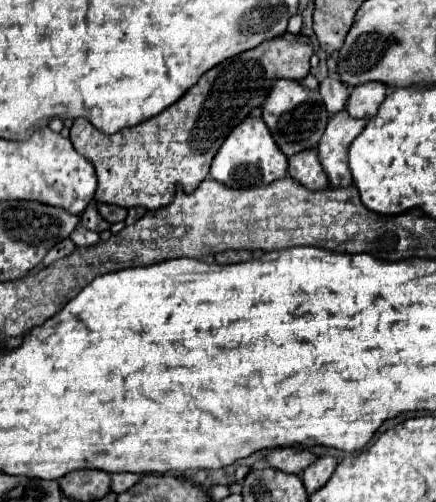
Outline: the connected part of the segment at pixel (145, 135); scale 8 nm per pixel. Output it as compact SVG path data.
M285 32L217 64L187 90L181 100L139 126L117 134L103 134L85 118L77 118L71 126L71 142L97 172L95 202L159 210L173 200L177 184L181 184L185 192L193 192L209 176L211 160L229 132L245 120L253 108L265 102L275 80L303 80L309 74L311 56L313 46L303 34Z

